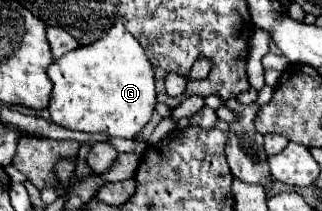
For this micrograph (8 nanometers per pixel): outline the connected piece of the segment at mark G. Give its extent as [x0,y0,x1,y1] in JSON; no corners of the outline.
[47,25,157,139]

